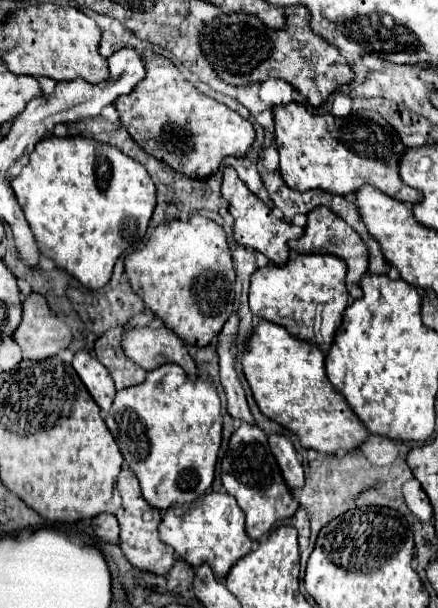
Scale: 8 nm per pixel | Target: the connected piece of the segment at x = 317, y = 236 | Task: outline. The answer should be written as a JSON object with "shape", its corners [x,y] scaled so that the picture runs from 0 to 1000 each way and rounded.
{"shape":[[[721,340],[703,350],[703,367],[694,373],[694,387],[680,396],[662,396],[662,410],[680,418],[753,418],[776,423],[790,429],[795,436],[795,449],[790,449],[790,475],[795,482],[817,492],[826,488],[822,479],[822,459],[836,452],[840,446],[840,410],[826,400],[826,393],[817,390],[817,383],[772,354],[763,354],[749,340]]]}

